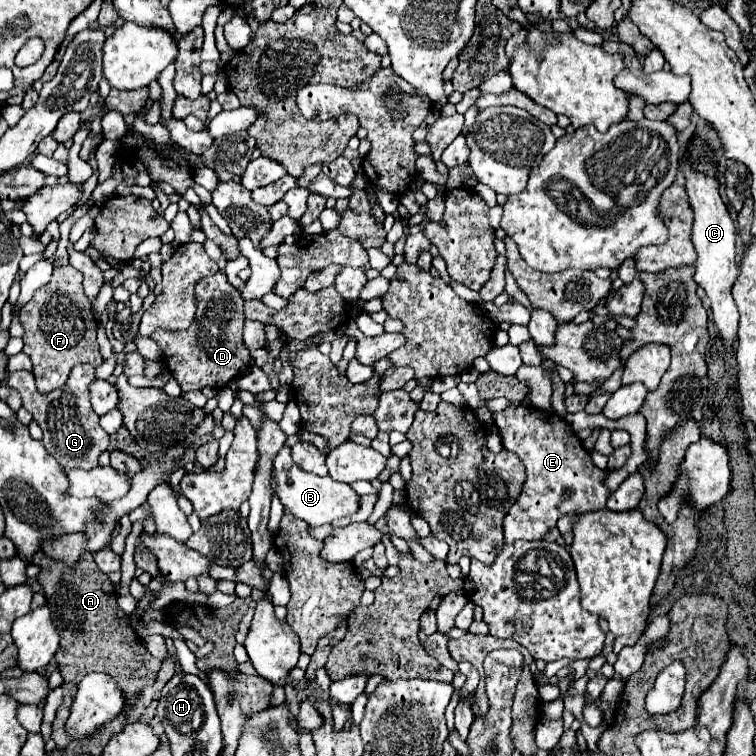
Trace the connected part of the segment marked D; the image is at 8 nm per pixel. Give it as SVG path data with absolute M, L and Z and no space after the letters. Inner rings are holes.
M223 272L201 278L195 284L197 294L197 314L195 322L187 330L155 330L151 338L163 350L163 362L169 372L179 380L183 394L193 390L203 390L205 386L223 390L231 380L241 378L249 366L251 356L247 346L243 346L243 296L233 288Z

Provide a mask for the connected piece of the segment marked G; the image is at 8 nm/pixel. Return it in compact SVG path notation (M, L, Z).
M79 364L71 370L69 380L49 394L39 394L33 382L33 374L29 370L9 372L5 378L5 386L19 390L23 398L25 410L33 414L33 418L43 428L43 444L67 470L71 468L97 468L99 456L109 448L109 434L101 428L99 416L91 410L89 384L95 380L95 366Z

